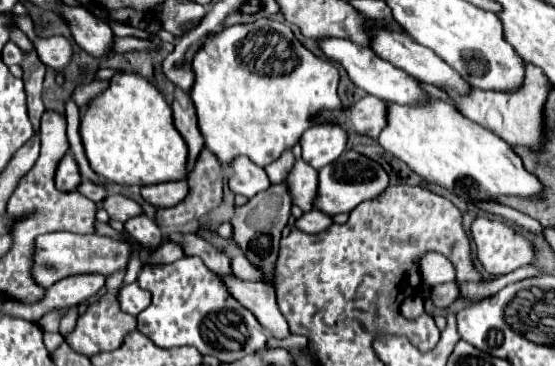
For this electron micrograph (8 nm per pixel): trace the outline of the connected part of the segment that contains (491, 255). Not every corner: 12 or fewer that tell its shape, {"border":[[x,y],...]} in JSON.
{"border":[[477,217],[479,263],[505,275],[535,261],[535,245],[503,221]]}

